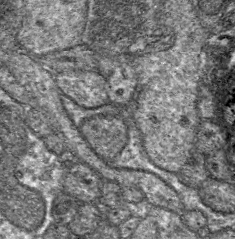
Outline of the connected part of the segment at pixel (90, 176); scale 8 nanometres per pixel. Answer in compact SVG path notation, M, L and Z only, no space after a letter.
M77 162L65 170L63 191L80 203L99 203L103 179L90 167Z

